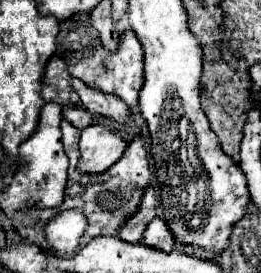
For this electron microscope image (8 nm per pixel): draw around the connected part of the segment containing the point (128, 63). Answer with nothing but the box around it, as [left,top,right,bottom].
[57,26,145,108]

